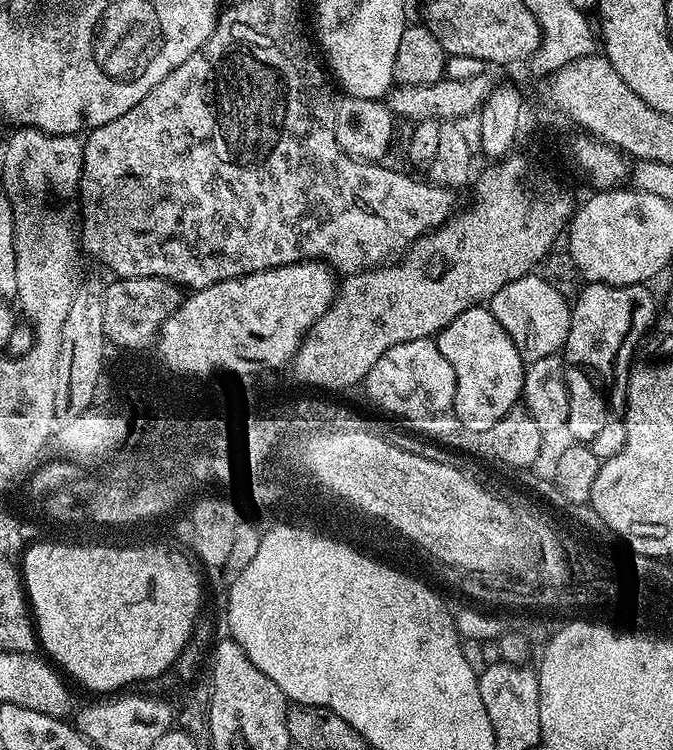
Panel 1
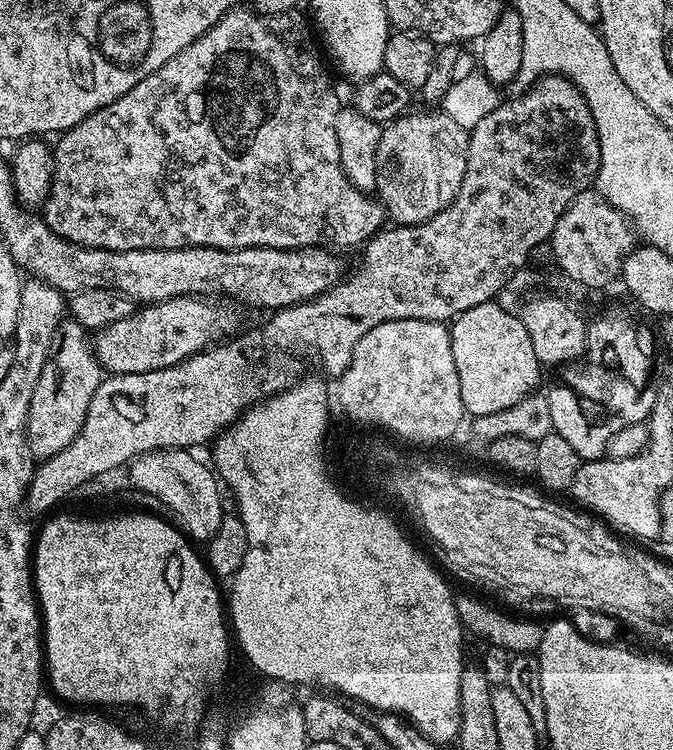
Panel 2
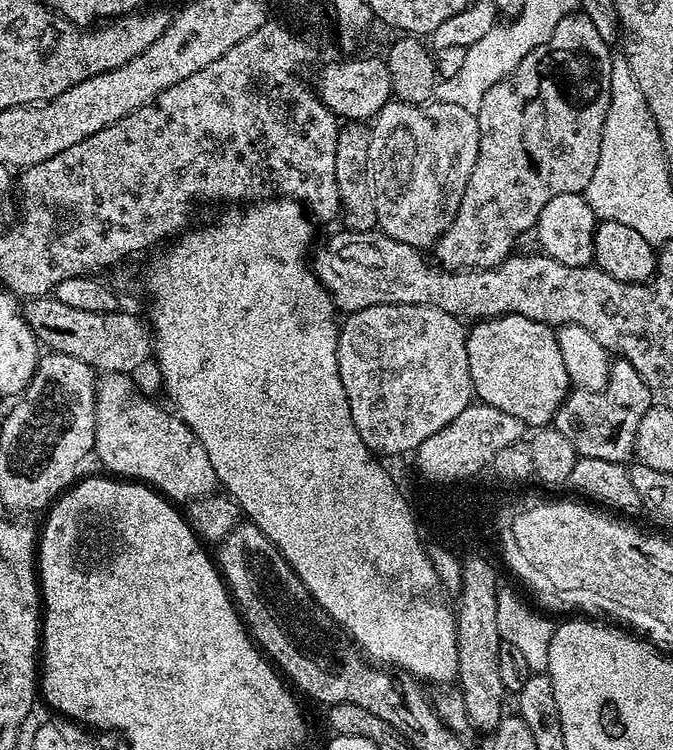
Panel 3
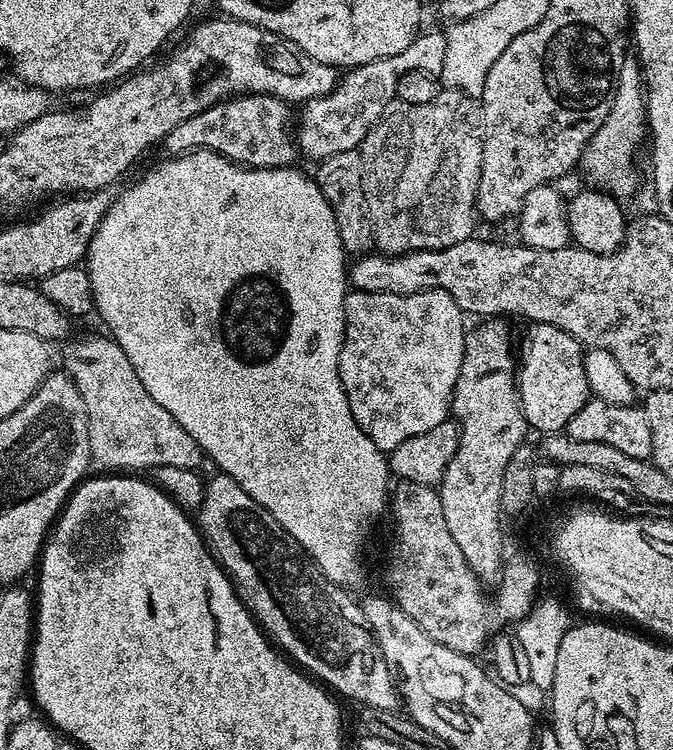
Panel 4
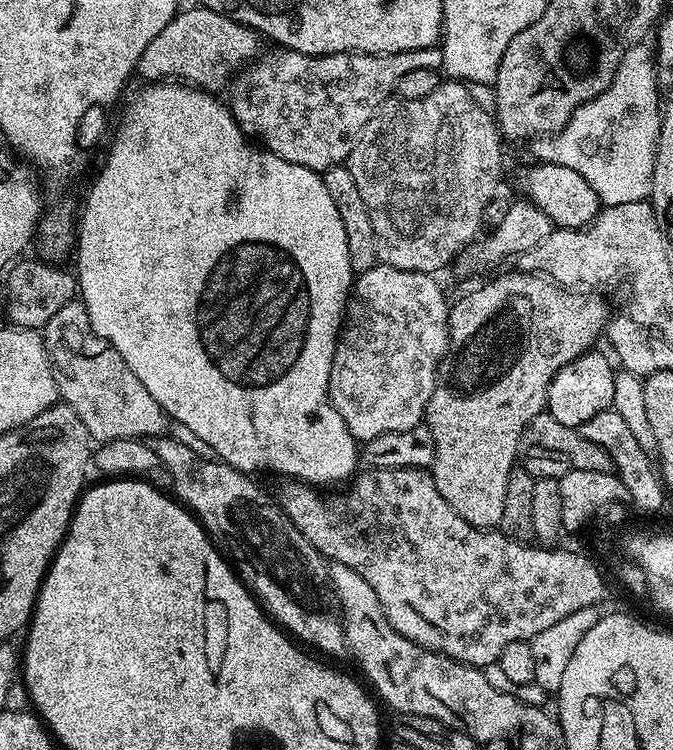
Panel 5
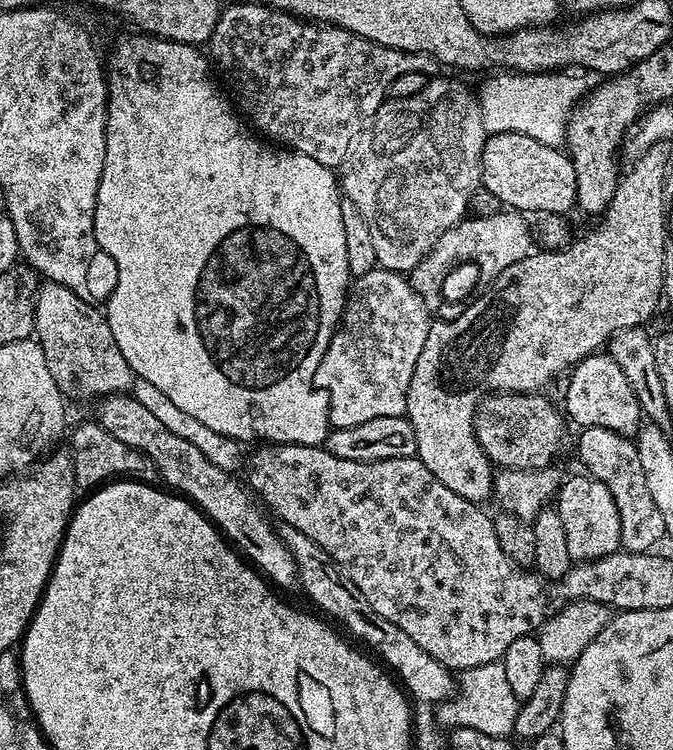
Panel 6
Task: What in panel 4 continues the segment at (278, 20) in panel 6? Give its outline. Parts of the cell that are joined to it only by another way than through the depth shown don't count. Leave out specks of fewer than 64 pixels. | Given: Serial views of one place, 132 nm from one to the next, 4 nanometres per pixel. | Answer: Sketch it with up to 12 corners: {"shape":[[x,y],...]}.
{"shape":[[444,32],[347,69],[294,128],[313,162],[357,151],[407,72],[439,77]]}

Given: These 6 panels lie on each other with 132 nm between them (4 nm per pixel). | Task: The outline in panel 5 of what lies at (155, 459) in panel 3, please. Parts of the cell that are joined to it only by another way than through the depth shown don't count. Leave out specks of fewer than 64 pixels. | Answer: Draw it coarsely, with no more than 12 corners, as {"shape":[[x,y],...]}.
{"shape":[[83,303],[44,325],[59,399],[93,441],[144,440],[169,417]]}

